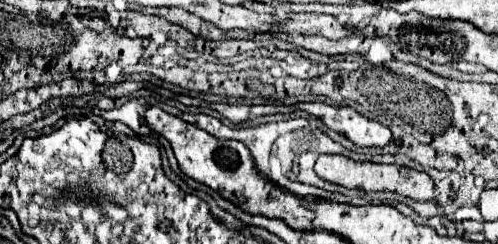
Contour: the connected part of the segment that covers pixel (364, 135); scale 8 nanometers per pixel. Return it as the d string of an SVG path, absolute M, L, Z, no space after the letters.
M325 102L293 104L295 110L305 110L323 120L323 124L339 134L345 134L355 146L385 146L391 142L391 130L377 120L361 116L349 106L329 106Z

